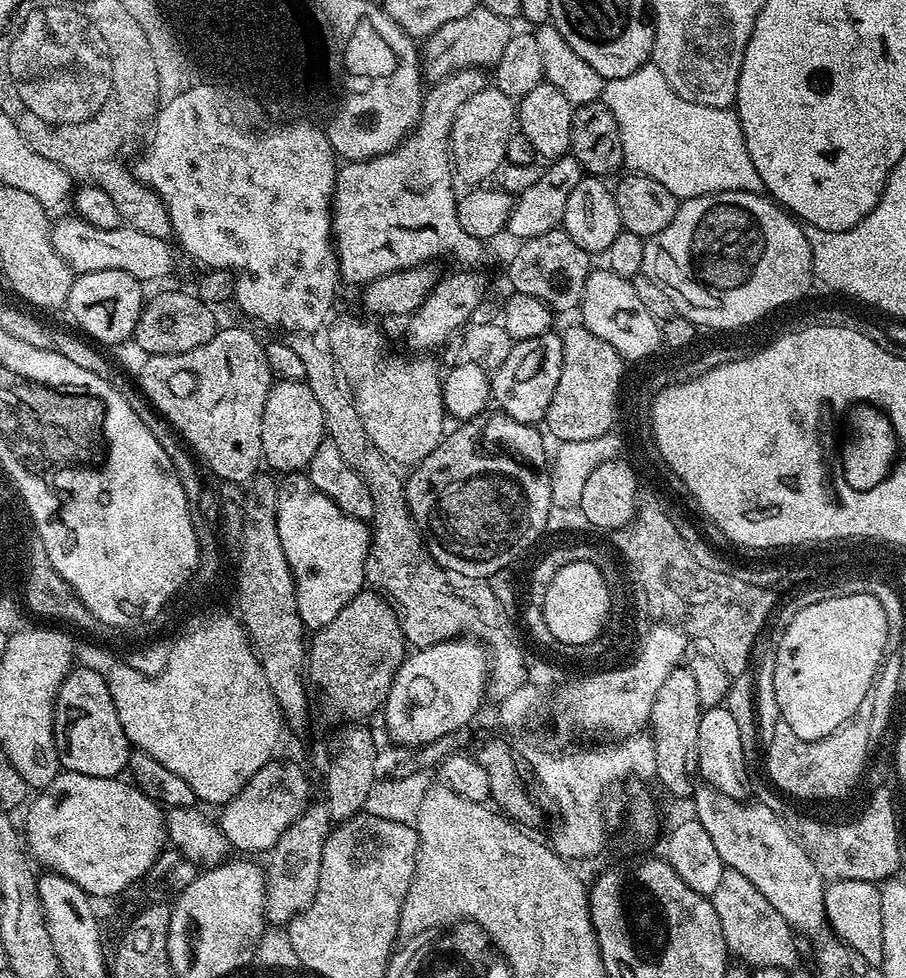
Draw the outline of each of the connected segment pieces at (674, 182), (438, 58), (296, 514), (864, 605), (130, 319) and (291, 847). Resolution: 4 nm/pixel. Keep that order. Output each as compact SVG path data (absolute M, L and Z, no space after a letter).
M651 62L626 78L604 85L602 102L618 122L624 168L629 173L662 182L680 200L708 196L711 192L760 192L762 185L746 150L740 117L732 108L711 108L686 102L662 78Z
M479 6L473 8L470 14L466 14L466 18L446 22L446 26L431 32L419 49L423 79L435 82L463 68L491 69L498 62L498 58L502 58L506 42L510 42L514 34L512 27L509 21L498 14L490 14L490 10Z
M288 474L279 481L278 491L276 493L276 521L278 522L278 538L282 538L282 550L286 550L286 562L290 566L292 577L294 578L298 614L302 618L305 629L319 630L324 628L328 623L334 622L334 618L337 617L338 612L365 587L366 577L364 575L364 567L366 566L366 558L368 557L368 550L370 547L369 525L363 520L346 514L333 500L326 498L326 494L322 494L318 491L316 487L309 482L307 475L304 474Z
M862 593L850 594L844 597L832 597L828 601L818 602L817 605L807 606L786 626L784 632L780 635L778 643L775 645L774 693L777 694L781 721L788 724L790 730L794 730L794 734L798 734L798 738L803 740L821 740L830 734L834 734L834 730L838 730L841 726L848 723L848 719L863 705L863 700L867 697L867 692L874 687L874 681L877 679L884 663L886 626L886 613L882 610L882 604L870 594Z
M122 270L81 272L70 286L66 312L72 315L73 322L81 328L79 331L97 345L131 341L146 303L144 288L145 285L141 281L135 280L131 274Z
M309 803L304 813L289 826L270 849L272 861L266 864L264 885L264 914L272 926L287 926L297 912L308 908L318 888L318 878L322 868L322 850L328 833L334 824L334 812L327 803Z

